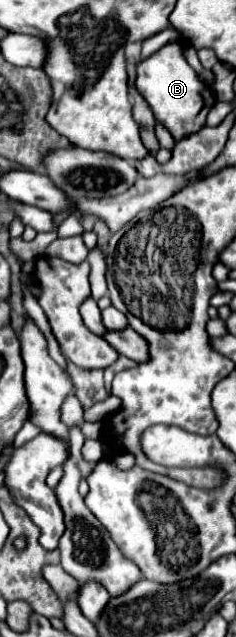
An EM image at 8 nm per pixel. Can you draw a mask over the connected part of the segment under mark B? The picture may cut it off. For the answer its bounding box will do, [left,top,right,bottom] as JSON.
[135,42,215,140]

